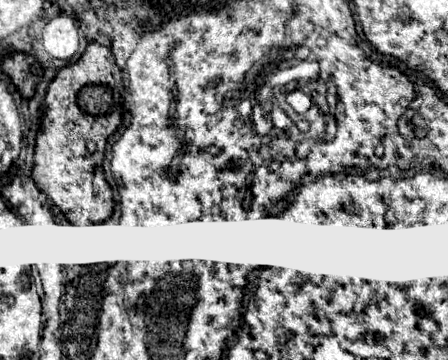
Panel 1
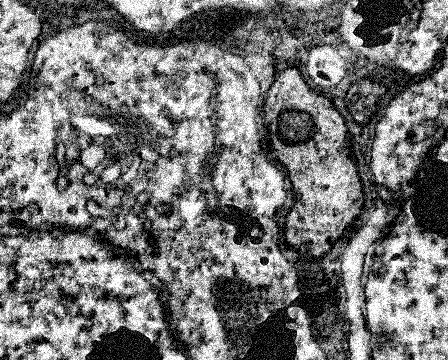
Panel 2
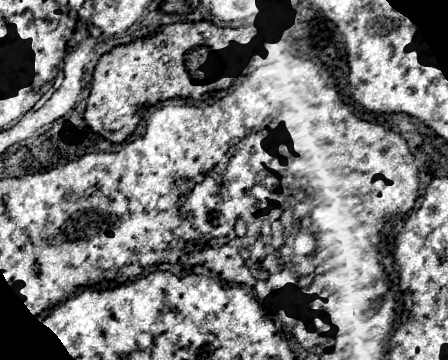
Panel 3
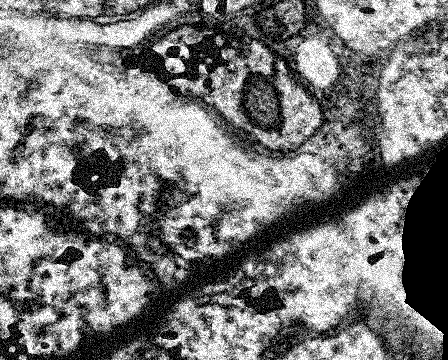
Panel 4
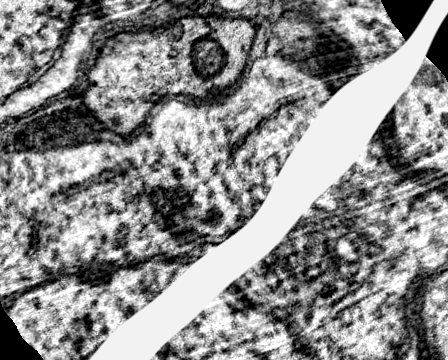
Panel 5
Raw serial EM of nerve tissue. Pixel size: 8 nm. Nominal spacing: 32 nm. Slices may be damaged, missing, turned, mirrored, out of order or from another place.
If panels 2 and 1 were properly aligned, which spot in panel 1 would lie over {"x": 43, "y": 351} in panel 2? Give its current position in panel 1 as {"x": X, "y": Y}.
{"x": 366, "y": 344}

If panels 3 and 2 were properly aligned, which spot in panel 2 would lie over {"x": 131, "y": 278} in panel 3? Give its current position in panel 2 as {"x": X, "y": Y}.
{"x": 170, "y": 314}

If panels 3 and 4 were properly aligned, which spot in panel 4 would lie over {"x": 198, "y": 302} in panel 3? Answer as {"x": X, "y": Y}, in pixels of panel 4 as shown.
{"x": 128, "y": 301}

